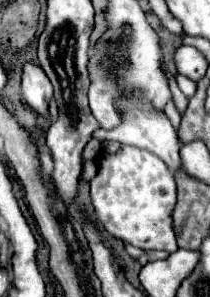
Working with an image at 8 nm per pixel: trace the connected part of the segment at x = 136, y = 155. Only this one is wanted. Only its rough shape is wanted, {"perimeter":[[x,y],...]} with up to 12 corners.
{"perimeter":[[147,150],[101,152],[91,204],[141,250],[177,250],[175,178]]}

